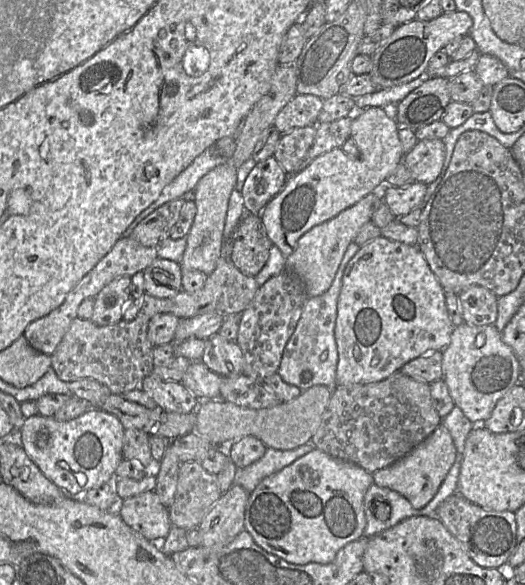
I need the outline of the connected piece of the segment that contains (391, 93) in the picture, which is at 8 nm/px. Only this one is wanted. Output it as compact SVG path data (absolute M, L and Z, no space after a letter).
M426 72L418 78L387 89L361 95L355 98L357 111L363 111L369 107L392 108L402 101L410 92L418 88L423 82L431 78Z

